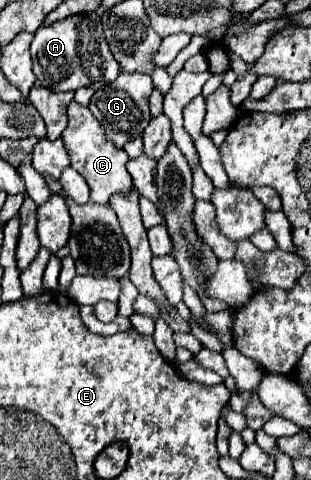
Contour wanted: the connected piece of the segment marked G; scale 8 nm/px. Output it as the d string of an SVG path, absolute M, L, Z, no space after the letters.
M121 72L115 82L111 82L109 86L103 86L101 90L97 90L93 94L93 98L89 102L89 110L101 122L107 138L113 140L117 148L123 148L125 142L129 142L135 136L141 136L143 128L149 124L149 120L151 120L151 116L149 116L151 92L153 92L151 76Z

